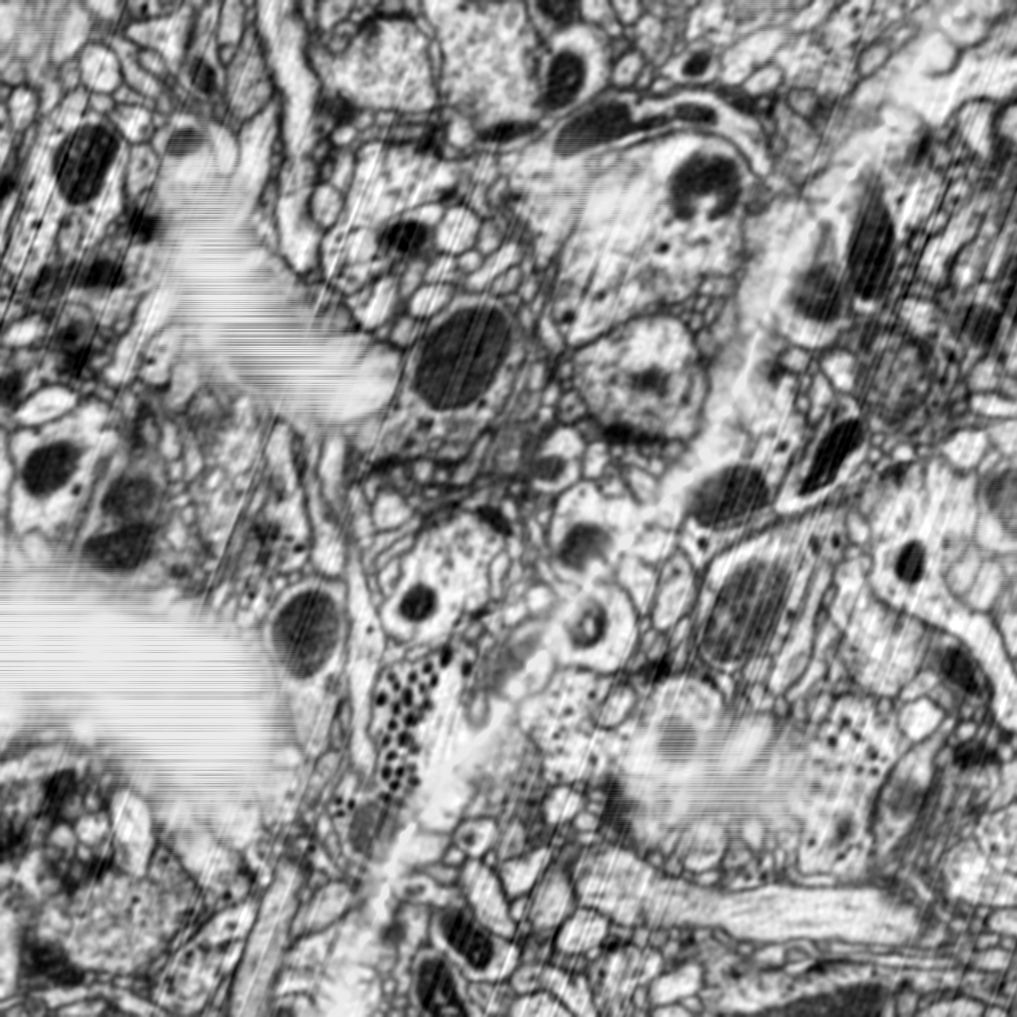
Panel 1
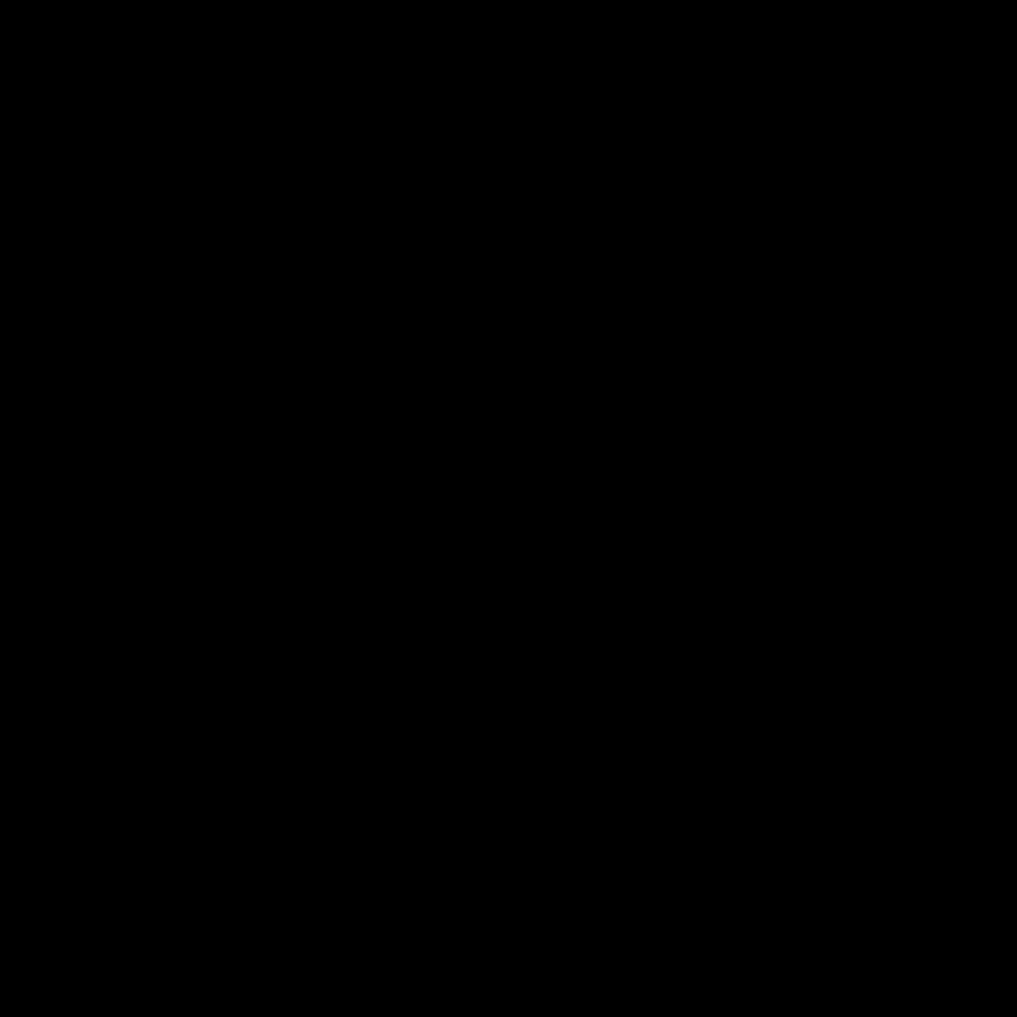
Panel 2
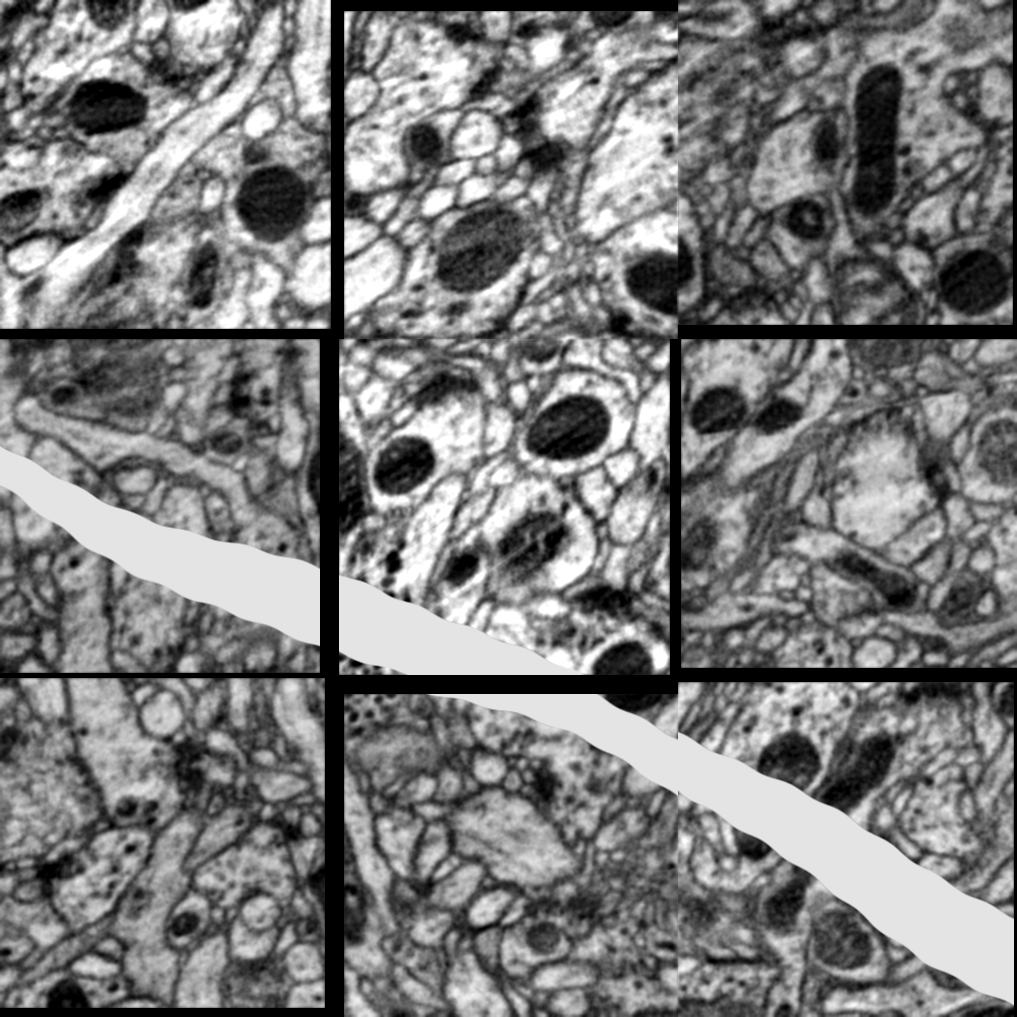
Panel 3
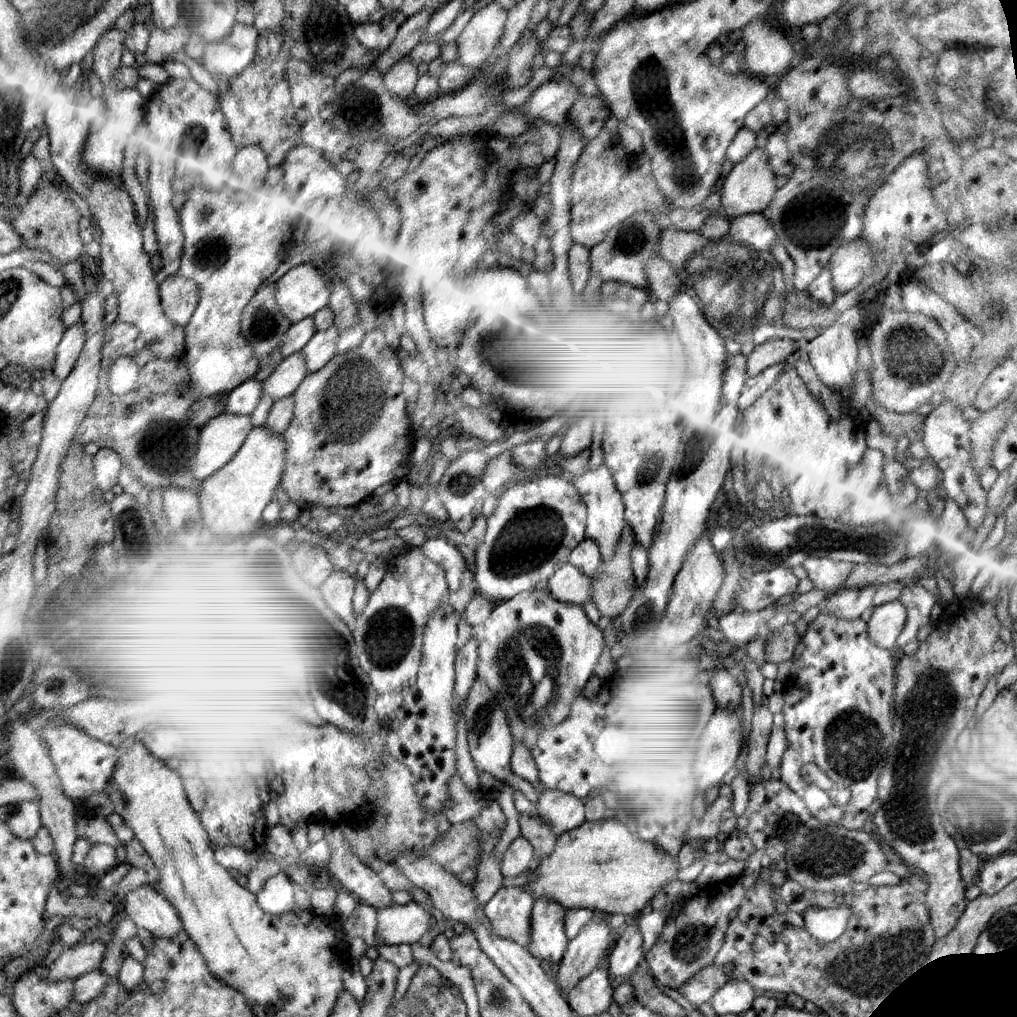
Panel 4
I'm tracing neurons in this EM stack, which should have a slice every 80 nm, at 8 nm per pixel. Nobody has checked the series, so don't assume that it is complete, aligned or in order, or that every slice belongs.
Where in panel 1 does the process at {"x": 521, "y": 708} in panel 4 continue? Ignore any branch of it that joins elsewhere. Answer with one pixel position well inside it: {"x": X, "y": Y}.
{"x": 608, "y": 634}

